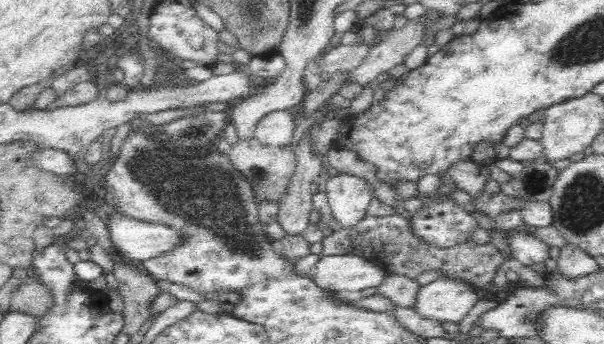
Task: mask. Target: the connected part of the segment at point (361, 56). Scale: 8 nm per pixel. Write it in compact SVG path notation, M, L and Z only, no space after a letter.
M340 45L336 48L330 48L324 52L318 61L322 72L329 73L329 77L338 73L338 71L353 70L358 67L364 59L367 58L371 48L368 45L358 45L358 47L348 47Z

